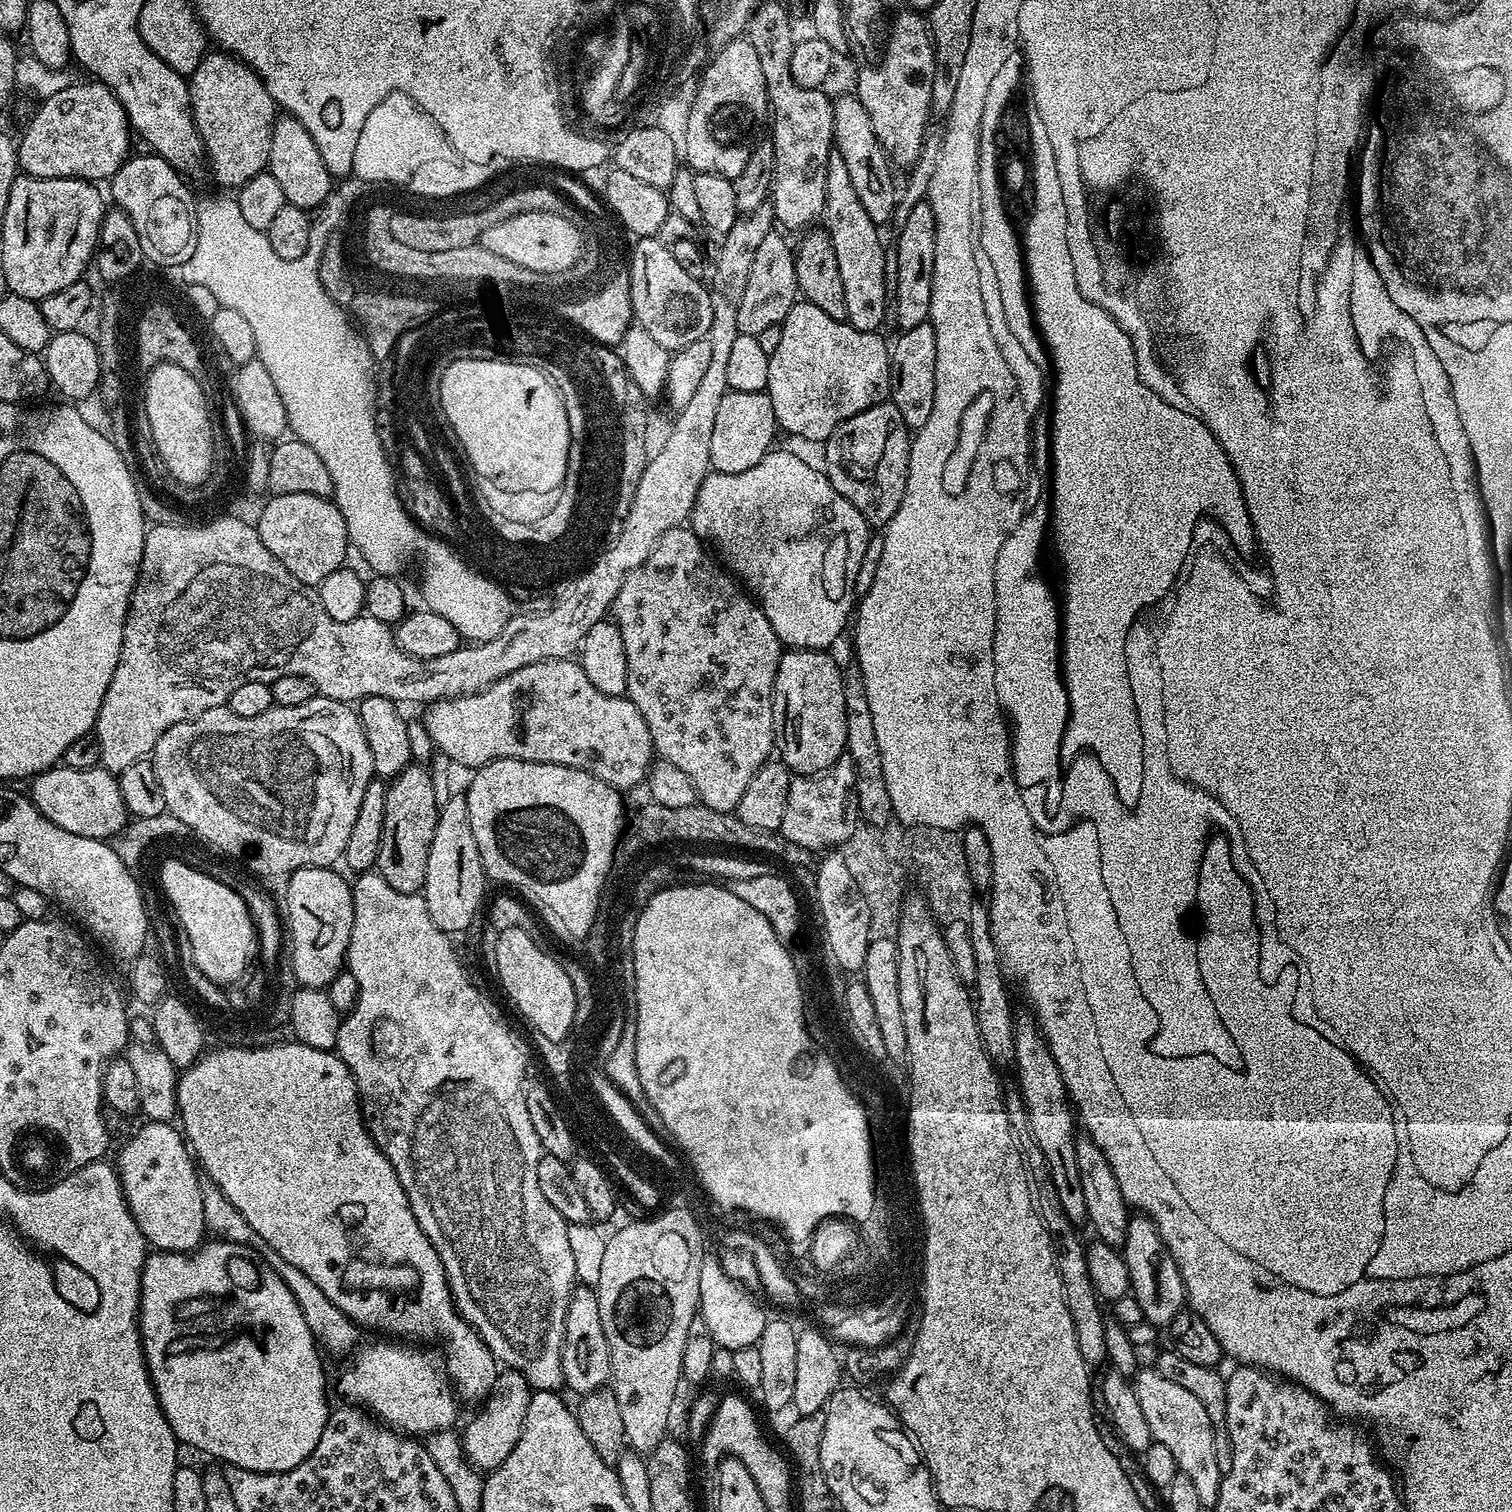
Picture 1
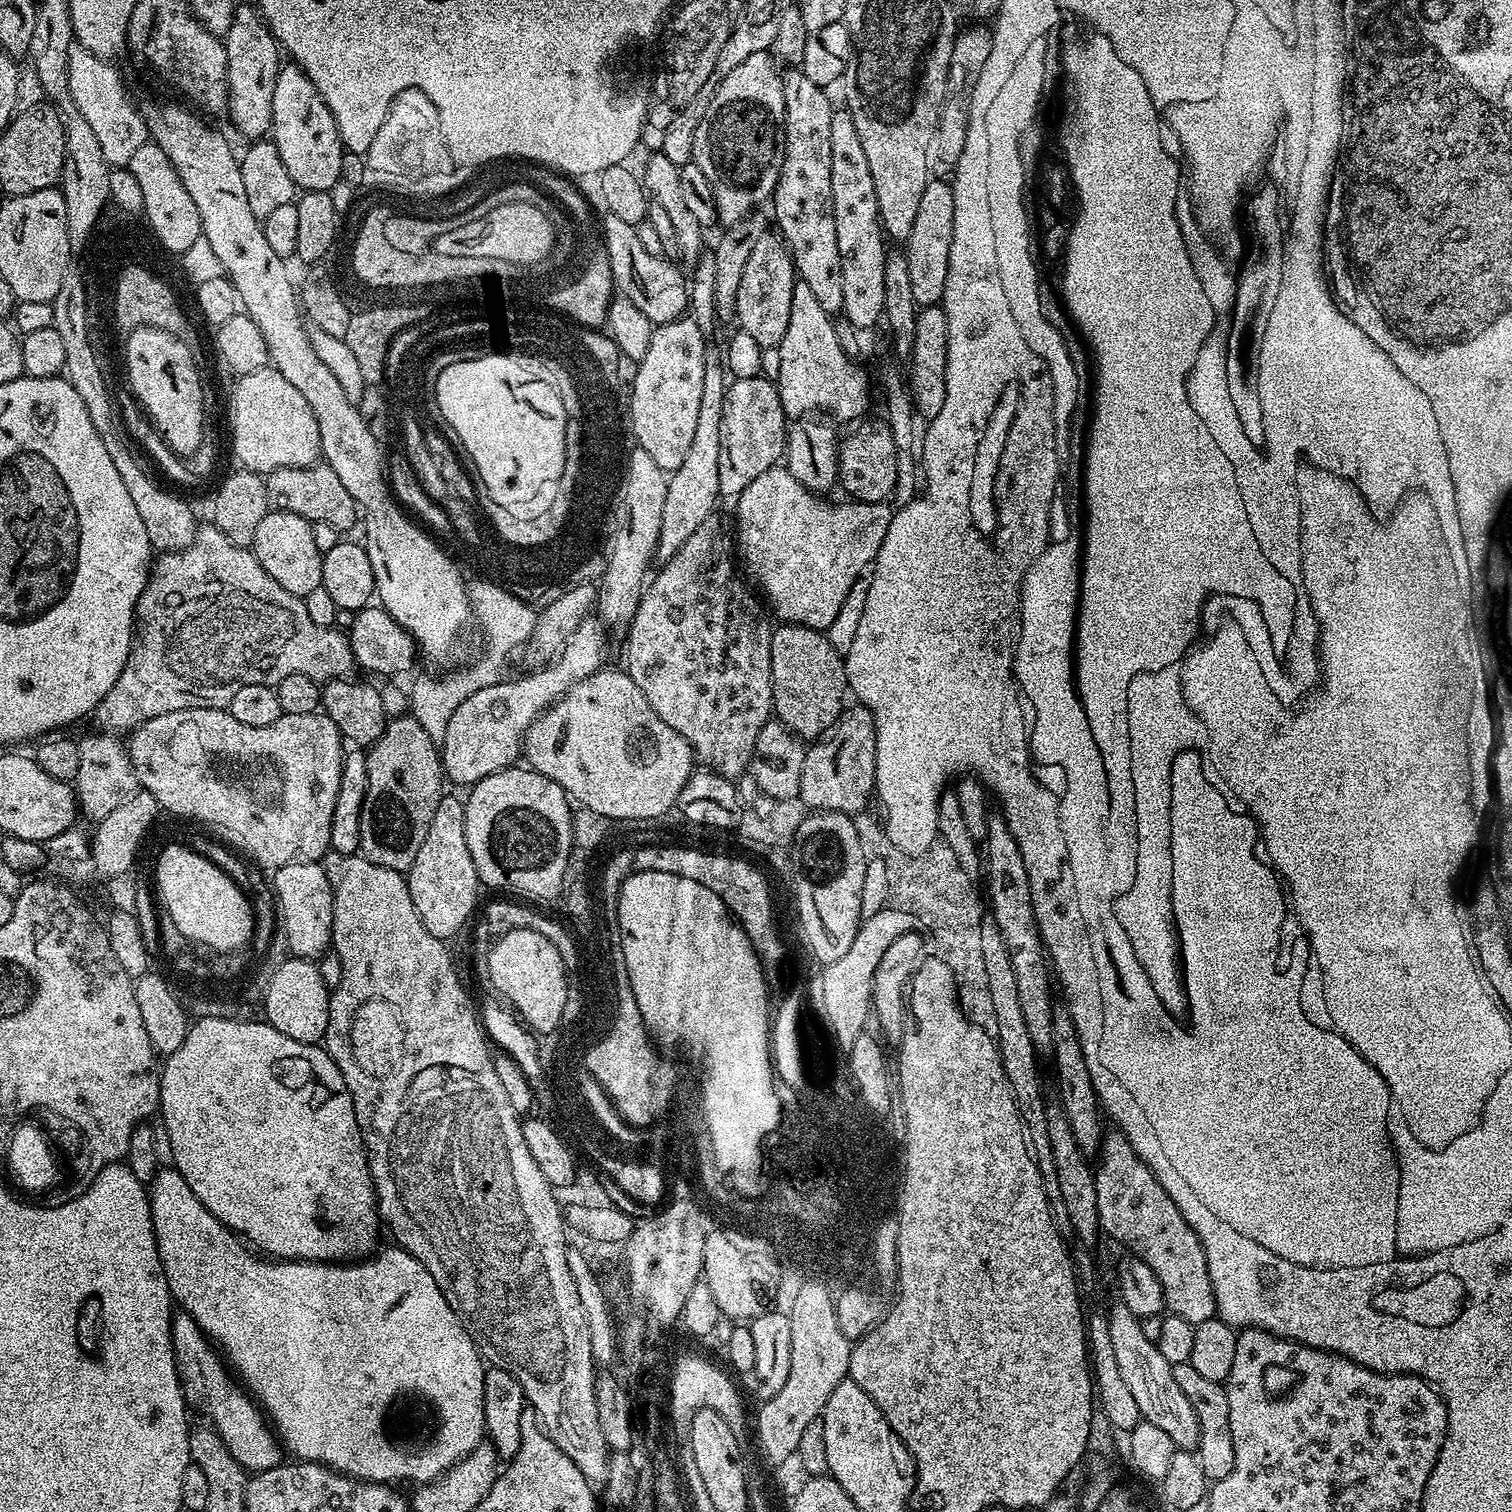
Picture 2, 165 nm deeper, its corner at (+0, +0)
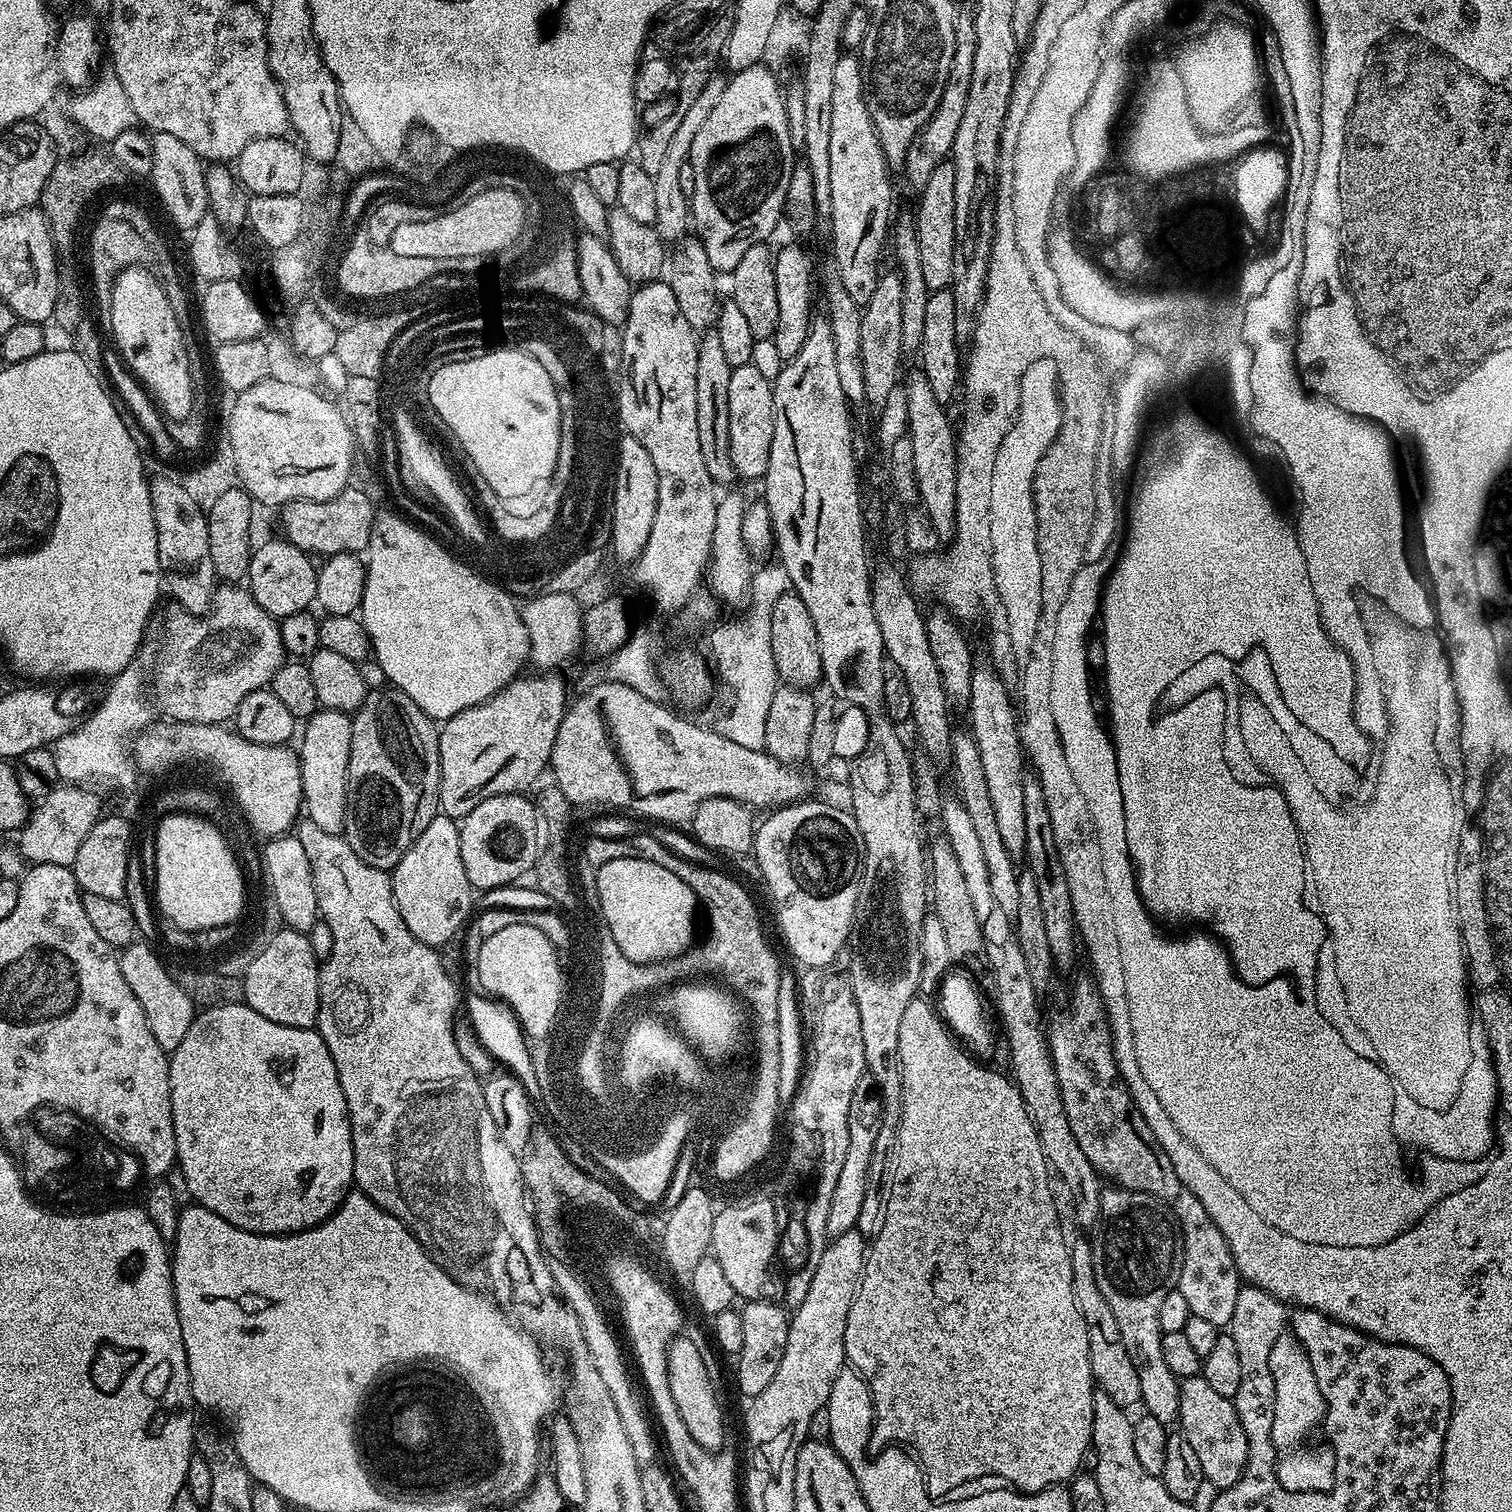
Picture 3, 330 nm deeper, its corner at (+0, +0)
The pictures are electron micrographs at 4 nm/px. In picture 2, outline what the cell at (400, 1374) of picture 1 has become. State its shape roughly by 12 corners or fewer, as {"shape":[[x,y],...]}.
{"shape":[[175,1167],[173,1301],[297,1461],[439,1479],[485,1361],[430,1270],[264,1259]]}

